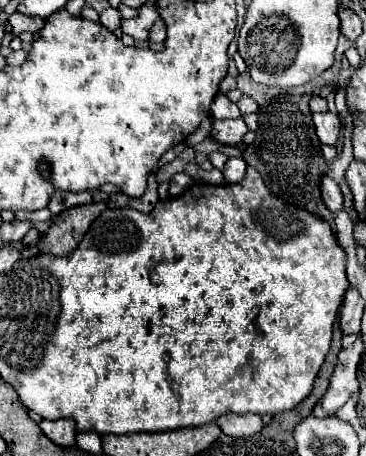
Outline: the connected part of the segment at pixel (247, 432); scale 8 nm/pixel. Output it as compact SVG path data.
M228 413L228 415L218 417L216 423L222 429L222 433L230 437L250 437L262 431L262 417L256 413L246 413L246 415Z

